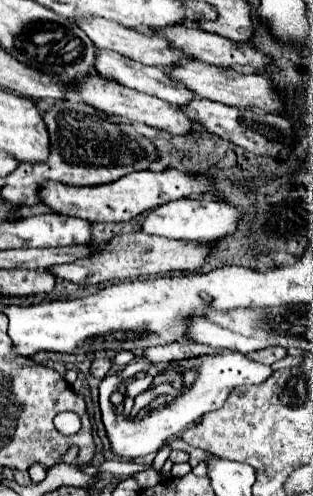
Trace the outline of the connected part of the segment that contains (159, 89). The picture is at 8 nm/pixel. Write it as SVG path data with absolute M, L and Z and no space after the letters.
M100 50L96 70L102 76L114 78L128 88L152 94L170 104L188 106L196 98L188 86L172 80L172 76L168 76L162 68L150 68L134 60L126 60L126 56L120 56L118 52Z

